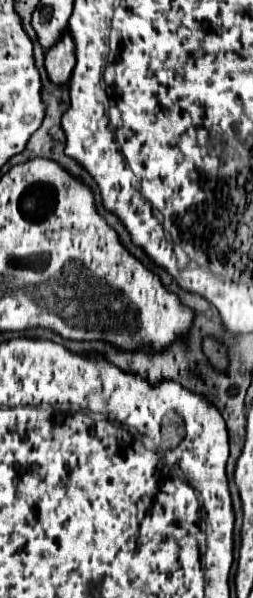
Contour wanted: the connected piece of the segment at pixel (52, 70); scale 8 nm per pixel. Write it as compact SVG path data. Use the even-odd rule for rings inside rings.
M68 32L62 34L60 42L46 52L46 62L44 68L48 72L48 78L52 80L52 84L66 84L72 76L72 68L74 68L74 44Z

